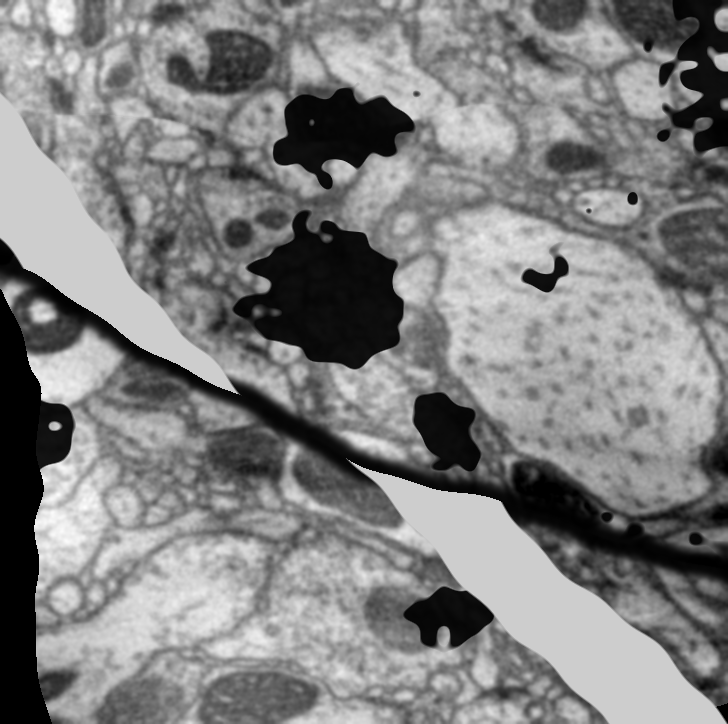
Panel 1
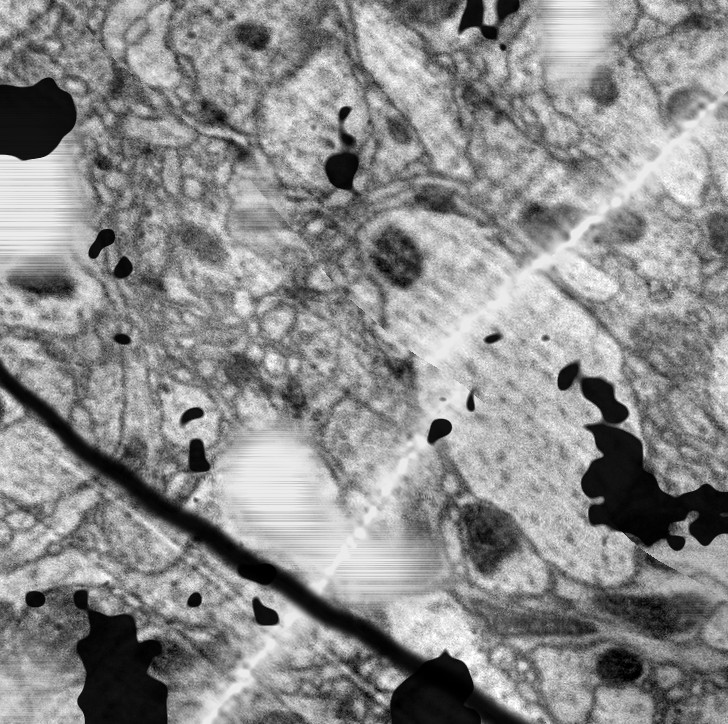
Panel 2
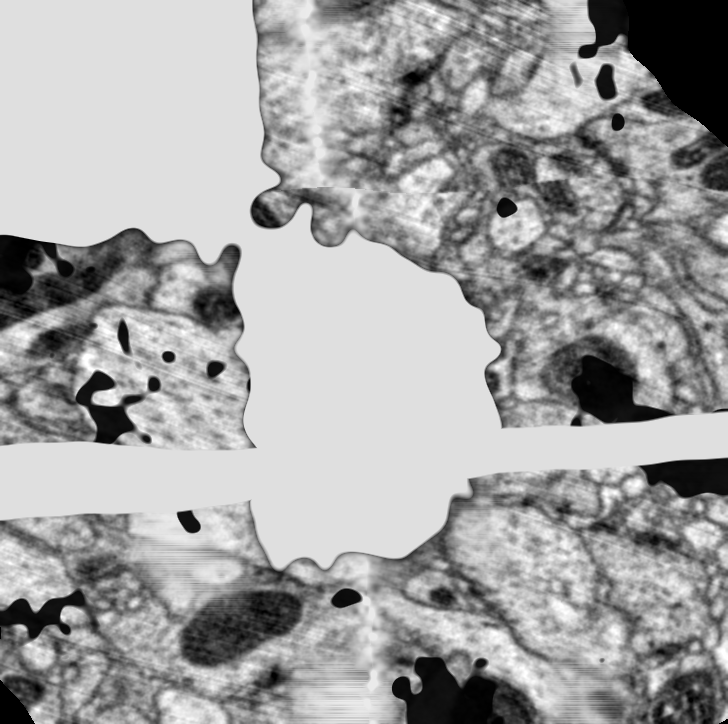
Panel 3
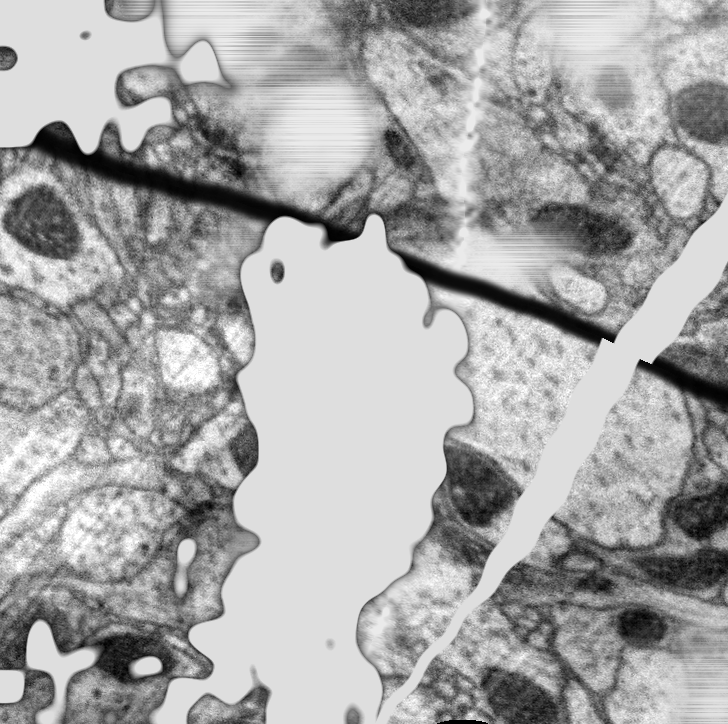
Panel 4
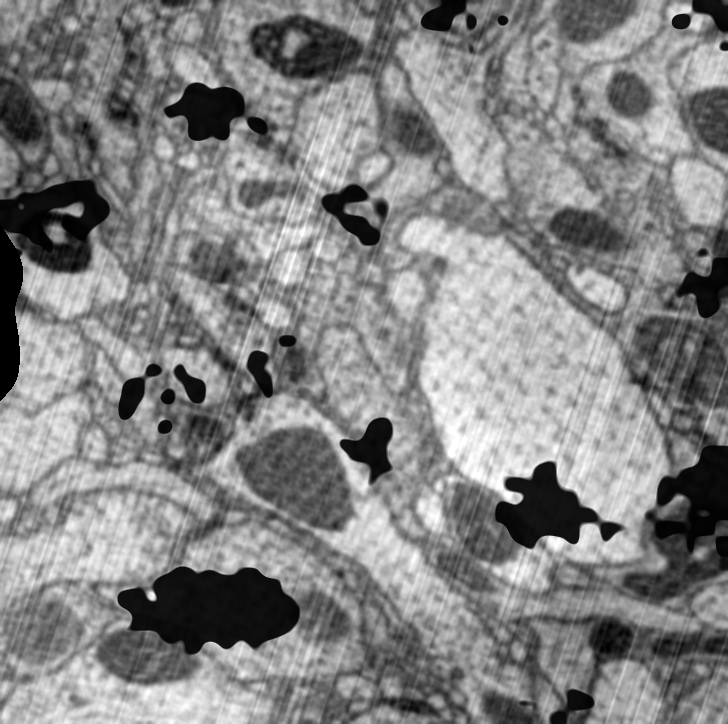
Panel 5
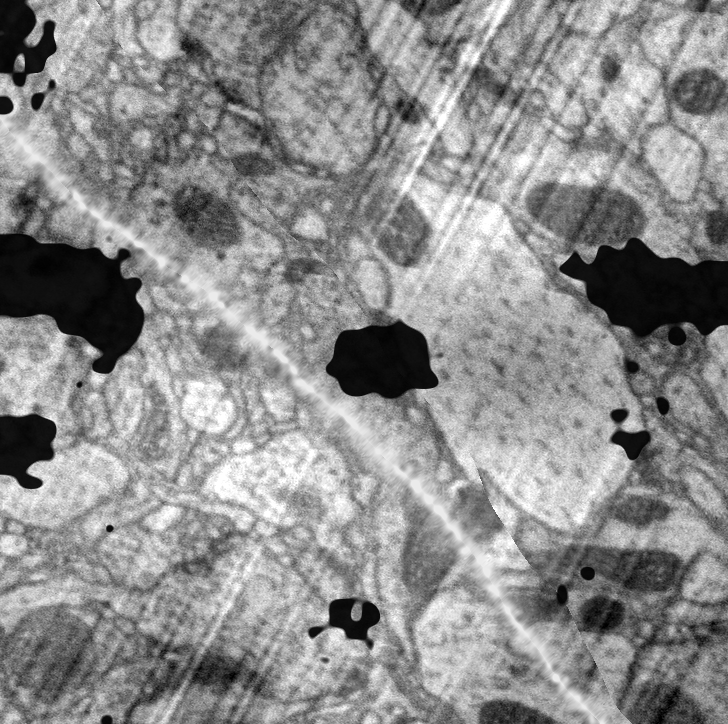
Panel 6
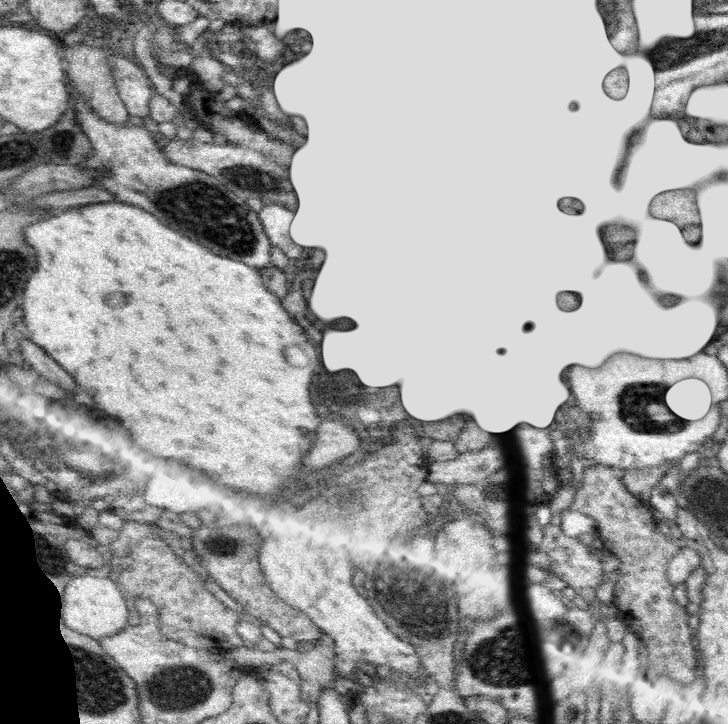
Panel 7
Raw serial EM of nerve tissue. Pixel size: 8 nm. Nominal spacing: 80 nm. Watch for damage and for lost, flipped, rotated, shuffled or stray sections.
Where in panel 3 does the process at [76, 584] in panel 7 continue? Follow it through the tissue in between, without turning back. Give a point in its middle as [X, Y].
[185, 718]

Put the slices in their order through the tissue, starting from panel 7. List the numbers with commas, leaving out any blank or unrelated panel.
7, 1, 5, 4, 2, 6, 3

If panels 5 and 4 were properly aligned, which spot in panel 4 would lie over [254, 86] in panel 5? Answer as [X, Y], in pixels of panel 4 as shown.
[221, 104]

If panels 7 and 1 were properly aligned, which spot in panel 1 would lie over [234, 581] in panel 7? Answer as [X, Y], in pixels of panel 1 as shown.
[551, 121]

